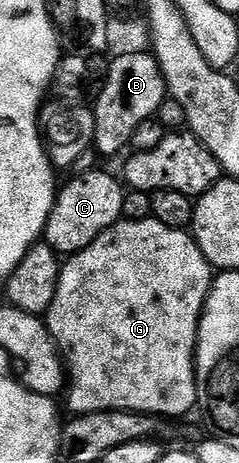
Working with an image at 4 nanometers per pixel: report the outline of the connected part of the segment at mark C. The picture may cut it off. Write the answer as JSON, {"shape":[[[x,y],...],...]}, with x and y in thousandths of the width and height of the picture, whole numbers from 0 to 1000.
{"shape":[[[351,371],[234,417],[209,471],[184,490],[180,516],[238,549],[339,544],[393,514],[473,492],[515,469],[515,432],[527,406],[452,371]]]}

